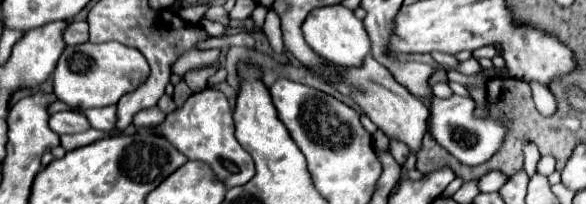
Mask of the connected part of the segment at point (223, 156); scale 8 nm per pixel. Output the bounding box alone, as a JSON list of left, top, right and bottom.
[156,88,254,188]

